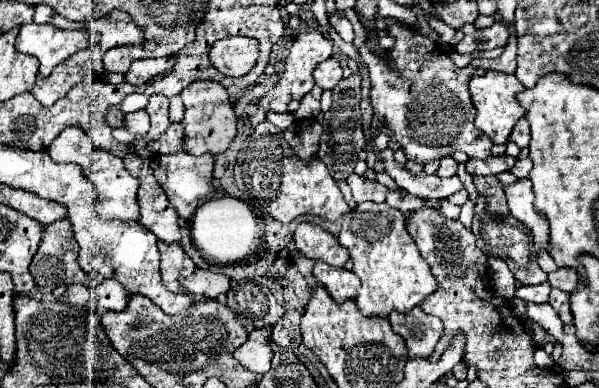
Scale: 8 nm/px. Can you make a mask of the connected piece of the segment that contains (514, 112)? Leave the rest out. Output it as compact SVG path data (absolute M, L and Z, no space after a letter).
M486 71L484 75L474 75L470 79L470 97L478 111L474 125L484 131L492 139L492 143L506 143L512 127L524 115L524 109L516 101L516 93L520 93L522 89L524 85L520 85L516 75L502 71Z

